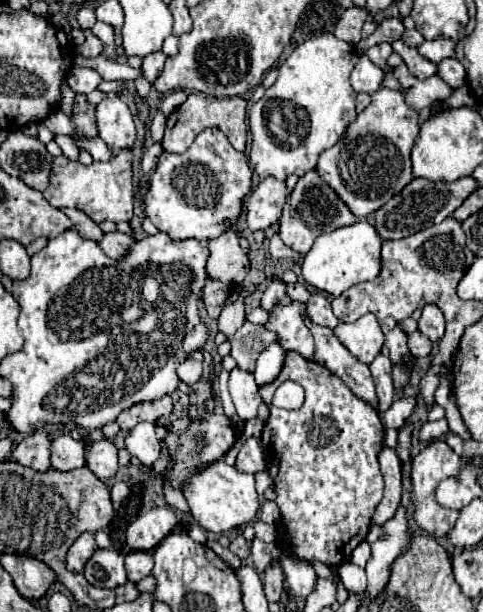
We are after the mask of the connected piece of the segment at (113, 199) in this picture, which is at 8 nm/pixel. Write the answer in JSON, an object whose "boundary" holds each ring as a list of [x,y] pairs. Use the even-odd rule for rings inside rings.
{"boundary":[[[122,149],[118,155],[114,155],[112,161],[108,163],[98,163],[94,161],[92,165],[82,165],[80,161],[72,161],[62,157],[56,157],[52,163],[52,173],[50,173],[50,185],[44,191],[44,199],[56,207],[72,207],[84,211],[94,223],[102,221],[130,221],[132,219],[132,203],[134,203],[134,193],[132,193],[132,151]]]}

